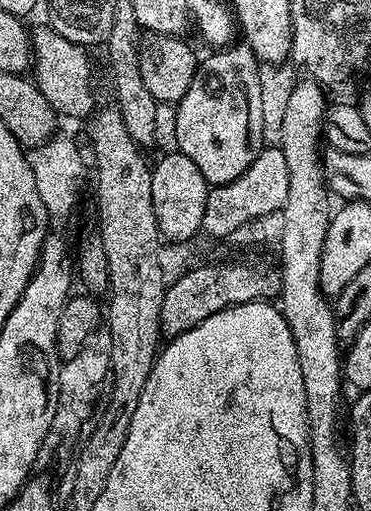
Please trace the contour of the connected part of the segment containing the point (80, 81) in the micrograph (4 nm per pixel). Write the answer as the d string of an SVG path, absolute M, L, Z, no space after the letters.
M47 24L31 34L31 53L35 87L41 96L45 96L45 100L49 100L56 115L68 114L71 118L86 119L97 106L97 101L91 95L91 58L87 55L90 53L76 42L65 40L65 36Z

